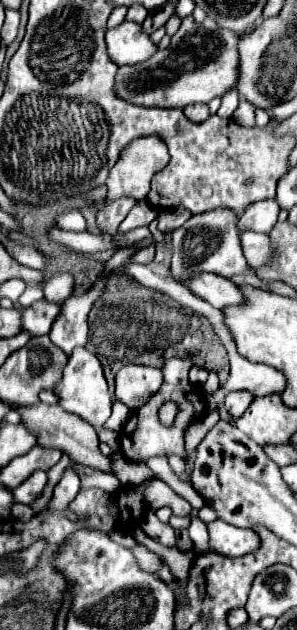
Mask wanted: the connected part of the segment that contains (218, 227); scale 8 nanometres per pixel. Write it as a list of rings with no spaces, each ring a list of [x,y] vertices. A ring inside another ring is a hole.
[[[213,209],[211,213],[193,215],[179,229],[175,229],[171,233],[171,243],[173,243],[171,271],[173,271],[173,277],[175,279],[189,279],[197,271],[209,271],[209,273],[217,273],[221,277],[245,275],[249,271],[249,263],[243,255],[237,221],[239,221],[239,217],[235,217],[235,213],[231,213],[231,209]]]

